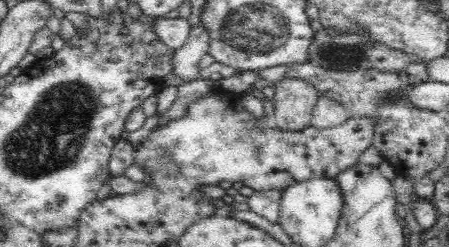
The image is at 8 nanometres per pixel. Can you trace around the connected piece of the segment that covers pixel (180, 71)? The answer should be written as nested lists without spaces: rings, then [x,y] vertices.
[[[192,27],[186,44],[174,50],[172,56],[172,74],[180,78],[182,82],[192,81],[200,78],[200,62],[204,54],[209,53],[210,35],[202,27]]]

